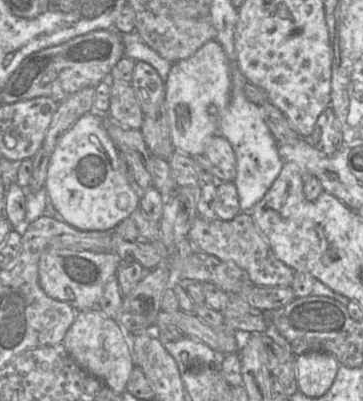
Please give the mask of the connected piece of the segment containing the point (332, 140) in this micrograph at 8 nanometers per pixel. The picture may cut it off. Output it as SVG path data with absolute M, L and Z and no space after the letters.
M331 106L320 114L311 136L305 139L309 139L317 150L326 155L340 150L344 142L342 128Z

